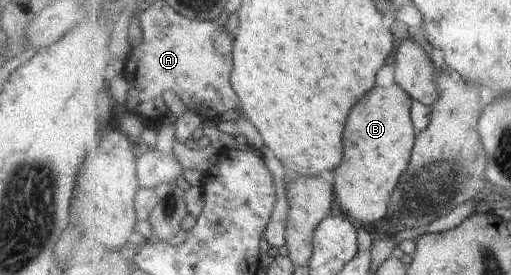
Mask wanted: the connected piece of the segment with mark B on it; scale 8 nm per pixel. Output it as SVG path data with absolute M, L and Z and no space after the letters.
M395 81L389 87L376 87L362 105L354 107L346 131L346 159L333 171L337 207L350 219L369 224L388 215L392 193L409 170L417 146L414 101L413 95Z

